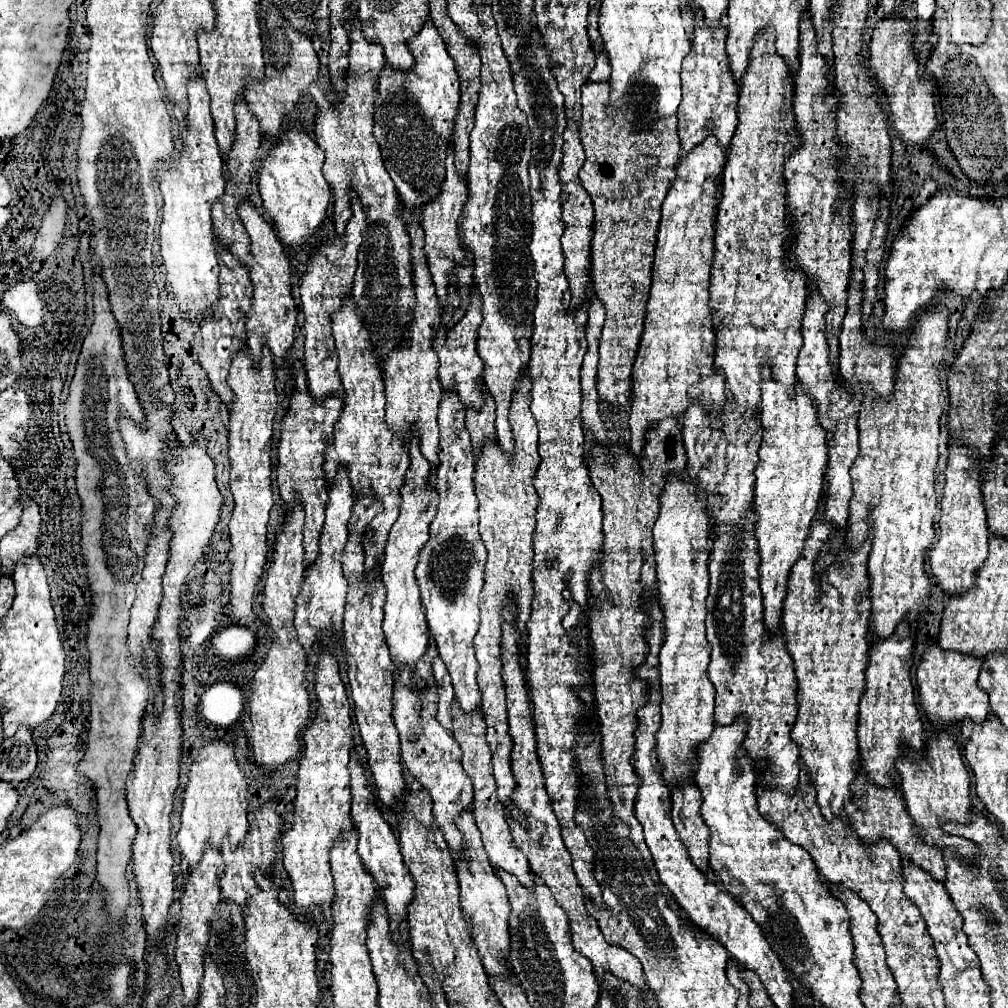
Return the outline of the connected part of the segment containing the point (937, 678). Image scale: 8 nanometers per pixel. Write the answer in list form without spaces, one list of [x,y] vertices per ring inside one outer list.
[[[931,646],[925,650],[923,660],[917,668],[917,684],[919,684],[919,700],[927,718],[939,730],[945,730],[949,724],[959,724],[965,718],[971,718],[975,724],[983,724],[989,714],[989,696],[977,686],[977,676],[981,670],[981,660],[961,654],[961,652],[945,652],[939,646]]]

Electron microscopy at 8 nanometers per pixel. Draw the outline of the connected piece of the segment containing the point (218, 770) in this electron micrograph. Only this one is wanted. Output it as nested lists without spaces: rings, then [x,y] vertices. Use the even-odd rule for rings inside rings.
[[[209,742],[191,764],[189,782],[183,792],[181,828],[177,832],[179,854],[191,870],[199,864],[207,846],[221,848],[223,842],[229,840],[231,848],[239,848],[245,842],[247,832],[247,782],[235,762],[233,746],[227,742]]]

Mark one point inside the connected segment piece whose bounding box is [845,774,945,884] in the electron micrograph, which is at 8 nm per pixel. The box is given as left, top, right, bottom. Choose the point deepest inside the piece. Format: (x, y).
(874, 813)

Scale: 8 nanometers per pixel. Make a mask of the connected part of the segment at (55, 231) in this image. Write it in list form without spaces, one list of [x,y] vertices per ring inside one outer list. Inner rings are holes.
[[[57,196],[51,202],[51,206],[47,208],[43,224],[37,234],[37,240],[34,242],[35,250],[39,250],[43,254],[43,258],[59,244],[59,240],[65,232],[65,224],[67,224],[67,204],[65,204],[63,196]]]

